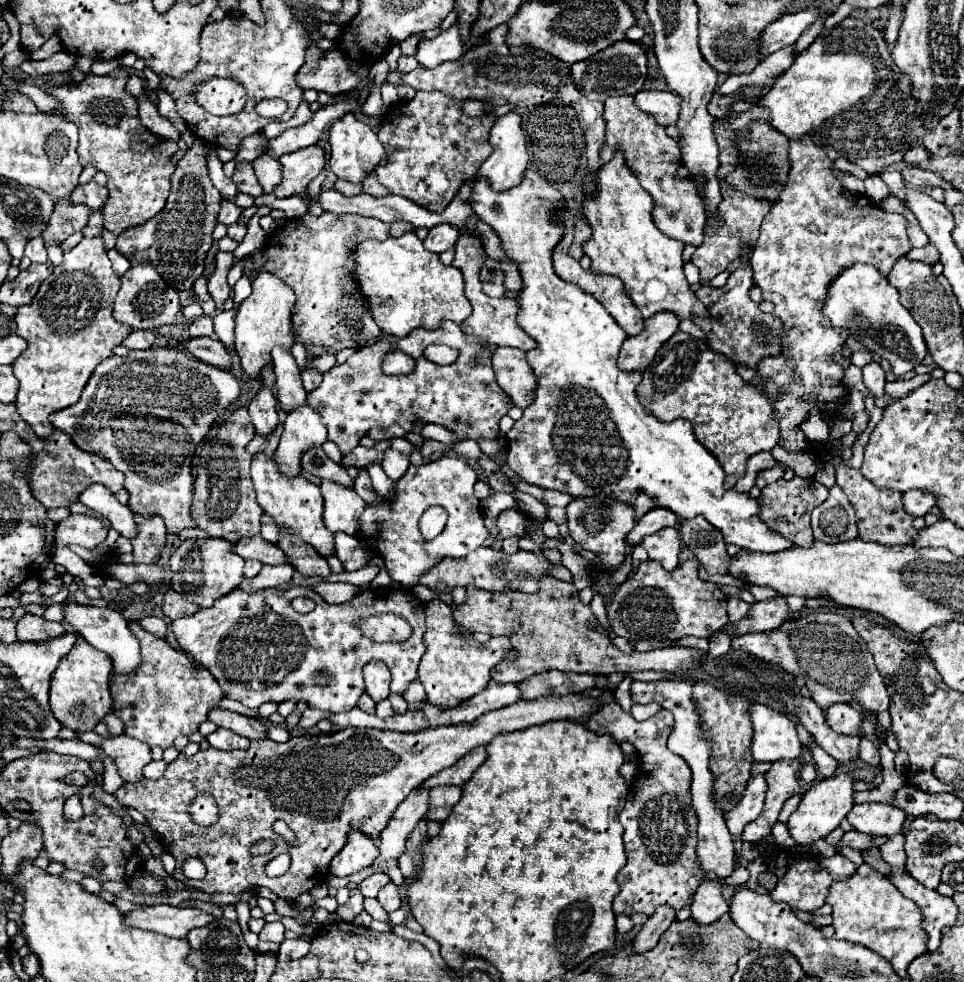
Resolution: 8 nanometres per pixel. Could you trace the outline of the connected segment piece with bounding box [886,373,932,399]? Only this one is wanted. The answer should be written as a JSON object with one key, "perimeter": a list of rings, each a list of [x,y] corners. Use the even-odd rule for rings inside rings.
{"perimeter":[[[924,373],[924,375],[916,375],[916,377],[910,379],[910,381],[892,381],[892,383],[886,385],[886,393],[888,393],[890,397],[894,397],[894,399],[900,399],[900,397],[908,395],[912,389],[924,385],[924,383],[930,381],[930,379],[932,379],[932,375],[930,375],[930,373]]]}

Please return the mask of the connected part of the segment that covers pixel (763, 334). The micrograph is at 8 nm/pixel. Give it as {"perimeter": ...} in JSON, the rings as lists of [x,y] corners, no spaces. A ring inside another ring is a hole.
{"perimeter":[[[736,269],[728,283],[720,289],[716,287],[700,287],[696,291],[696,297],[704,303],[710,317],[692,317],[692,321],[706,333],[710,349],[730,357],[734,363],[744,363],[750,369],[756,369],[758,363],[766,357],[778,357],[776,353],[782,353],[782,339],[784,325],[774,317],[772,313],[762,313],[758,303],[750,299],[750,287],[752,281],[752,269]]]}

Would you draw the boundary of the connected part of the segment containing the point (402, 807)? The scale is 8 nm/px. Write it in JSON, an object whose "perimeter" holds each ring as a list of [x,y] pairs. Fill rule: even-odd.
{"perimeter":[[[428,789],[418,791],[418,793],[412,791],[398,805],[390,823],[376,839],[380,855],[378,855],[378,861],[374,861],[374,865],[386,863],[388,859],[400,859],[400,855],[406,851],[408,835],[414,831],[414,827],[418,825],[426,809],[428,809]]]}

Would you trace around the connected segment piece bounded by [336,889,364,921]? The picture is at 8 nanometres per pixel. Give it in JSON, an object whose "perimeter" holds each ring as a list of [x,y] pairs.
{"perimeter":[[[352,889],[348,903],[346,903],[344,907],[338,907],[336,913],[338,913],[340,919],[344,919],[344,921],[354,921],[354,917],[364,911],[364,903],[362,903],[362,901],[364,901],[362,893],[360,893],[358,889]]]}

